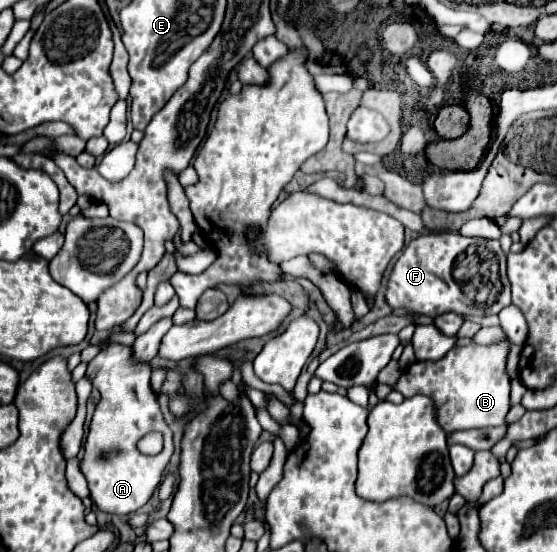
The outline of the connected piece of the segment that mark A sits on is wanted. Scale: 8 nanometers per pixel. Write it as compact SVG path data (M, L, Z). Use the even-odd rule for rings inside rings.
M108 345L88 363L88 377L102 399L90 423L80 471L88 481L90 499L100 511L110 515L130 515L144 507L160 485L174 451L172 431L162 417L158 397L150 385L150 369L150 365L134 365L134 357L130 357L130 347L126 345ZM150 431L164 435L164 449L154 457L146 457L136 449L138 439Z

